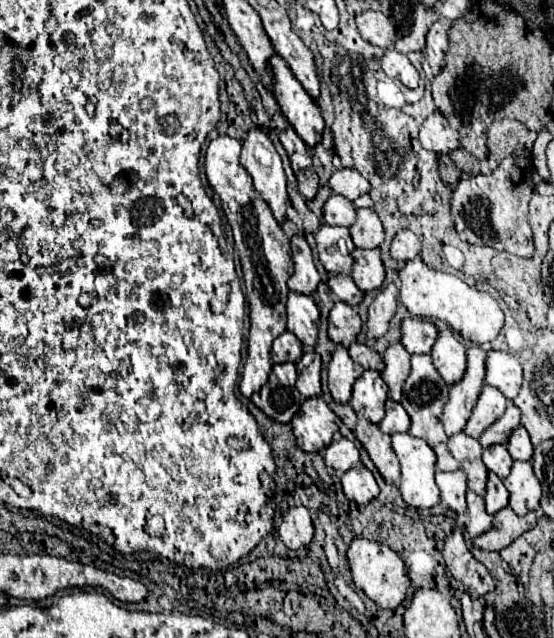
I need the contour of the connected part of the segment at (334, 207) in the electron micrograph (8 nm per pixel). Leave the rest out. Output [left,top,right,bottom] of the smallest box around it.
[322,195,356,227]

